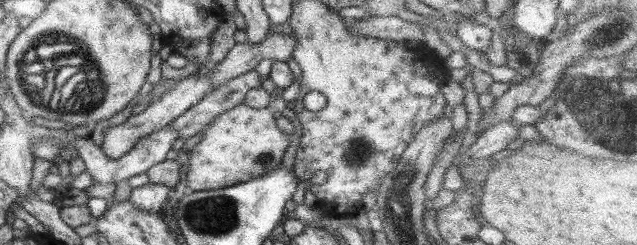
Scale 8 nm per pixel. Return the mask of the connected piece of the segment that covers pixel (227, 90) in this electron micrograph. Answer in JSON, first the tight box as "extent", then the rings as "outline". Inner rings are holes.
{"extent":[170,70,261,138],"outline":[[[257,70],[238,75],[211,90],[197,105],[174,119],[170,126],[178,131],[181,138],[197,135],[224,112],[243,104],[247,92],[261,87],[261,84],[261,75]]]}

